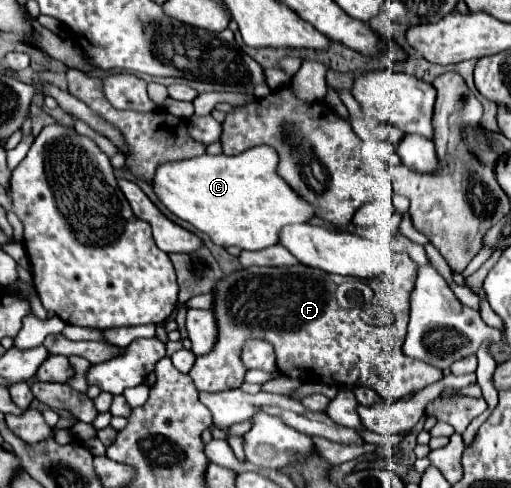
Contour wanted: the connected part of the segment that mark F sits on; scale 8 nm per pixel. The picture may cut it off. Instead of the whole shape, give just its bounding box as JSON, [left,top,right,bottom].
[188,254,442,400]

